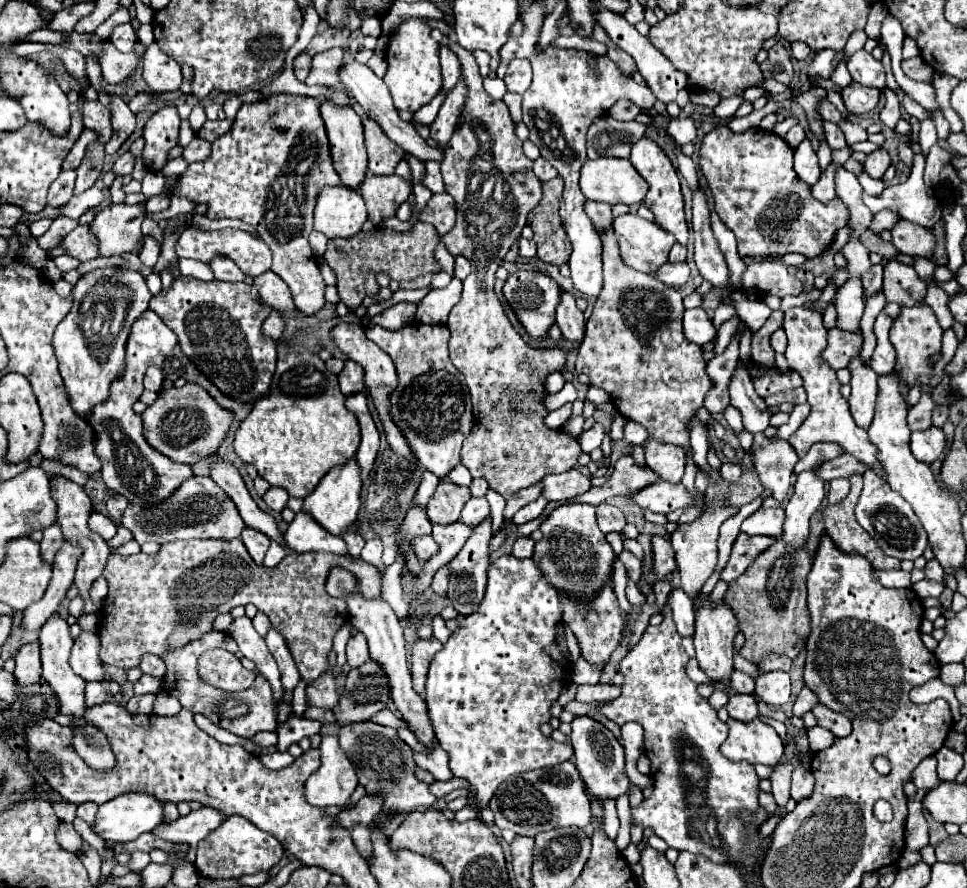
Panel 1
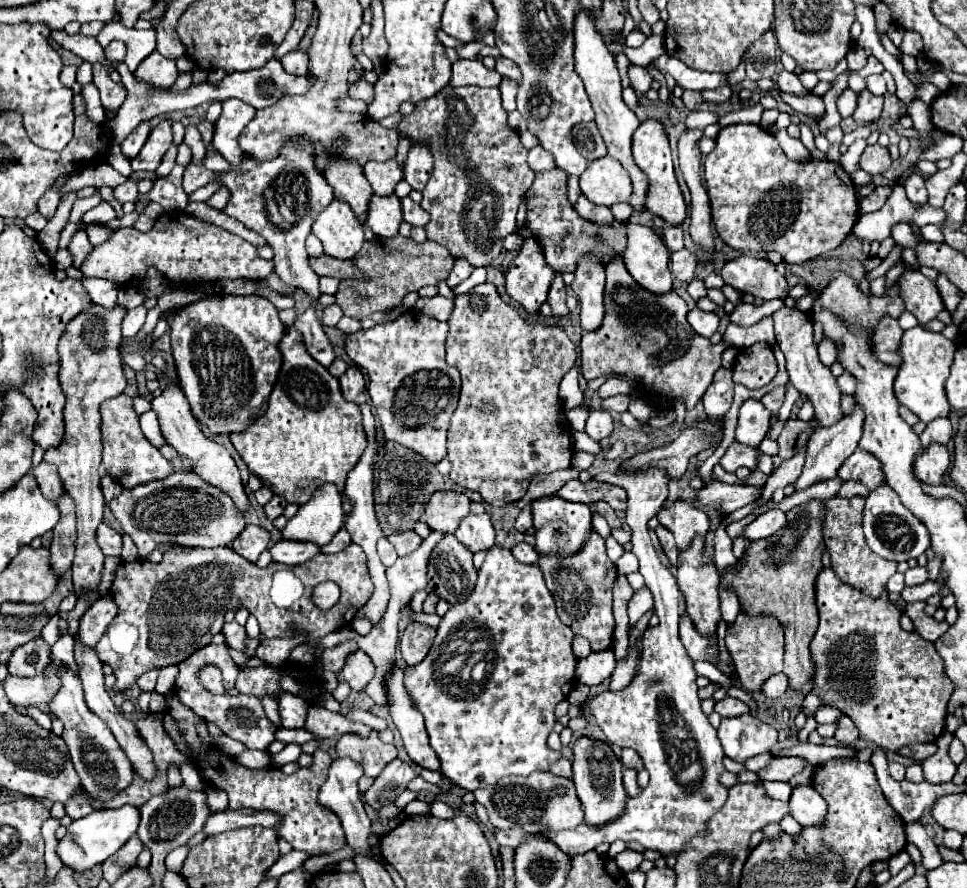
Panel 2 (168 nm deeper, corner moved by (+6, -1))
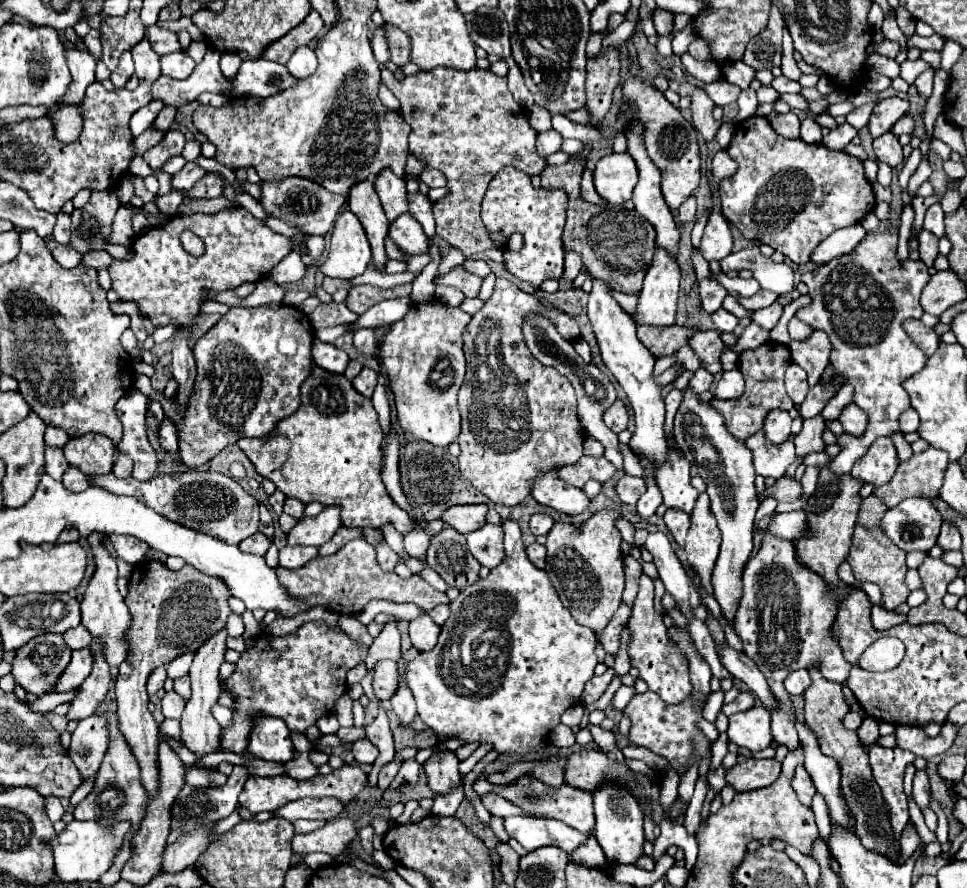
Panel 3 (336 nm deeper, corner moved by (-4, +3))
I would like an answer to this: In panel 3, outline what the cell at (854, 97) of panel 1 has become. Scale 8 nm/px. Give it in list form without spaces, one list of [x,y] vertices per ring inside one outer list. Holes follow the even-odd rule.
[[[886,98],[886,100],[880,100],[876,106],[874,106],[874,112],[870,116],[870,124],[868,124],[868,130],[872,134],[872,138],[878,138],[886,132],[892,130],[892,126],[908,114],[908,108],[910,104],[906,100],[900,100],[900,98]]]

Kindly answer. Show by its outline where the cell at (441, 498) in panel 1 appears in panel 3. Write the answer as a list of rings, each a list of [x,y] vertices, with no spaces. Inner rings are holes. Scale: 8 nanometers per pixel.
[[[486,504],[454,506],[442,514],[442,520],[444,520],[444,524],[452,526],[460,534],[470,534],[470,532],[482,528],[482,524],[486,524],[486,512],[488,512]]]

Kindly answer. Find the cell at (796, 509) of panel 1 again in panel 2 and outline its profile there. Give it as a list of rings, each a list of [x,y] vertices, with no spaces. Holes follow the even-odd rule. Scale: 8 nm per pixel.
[[[858,404],[854,406],[854,410],[850,414],[846,414],[838,424],[830,426],[830,428],[818,428],[806,446],[806,464],[804,470],[800,474],[800,478],[794,482],[796,490],[806,490],[822,480],[828,478],[836,478],[836,470],[842,466],[842,462],[856,450],[858,440],[862,436],[862,426],[864,426],[864,410],[858,408]]]

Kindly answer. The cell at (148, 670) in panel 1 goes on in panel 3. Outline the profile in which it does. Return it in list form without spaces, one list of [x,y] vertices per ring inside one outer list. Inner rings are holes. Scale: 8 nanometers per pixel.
[[[162,666],[162,668],[156,668],[156,670],[150,674],[148,684],[146,684],[148,694],[150,694],[150,696],[154,696],[158,690],[162,690],[164,680],[166,680],[166,668],[164,668],[164,666]]]

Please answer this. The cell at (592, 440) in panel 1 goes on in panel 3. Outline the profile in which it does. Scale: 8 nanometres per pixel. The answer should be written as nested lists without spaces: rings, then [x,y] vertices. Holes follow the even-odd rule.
[[[620,398],[604,412],[604,422],[606,422],[606,426],[608,426],[612,432],[616,432],[616,434],[620,434],[622,430],[626,430],[628,410],[626,410],[626,406],[624,406],[624,402],[622,402]]]

